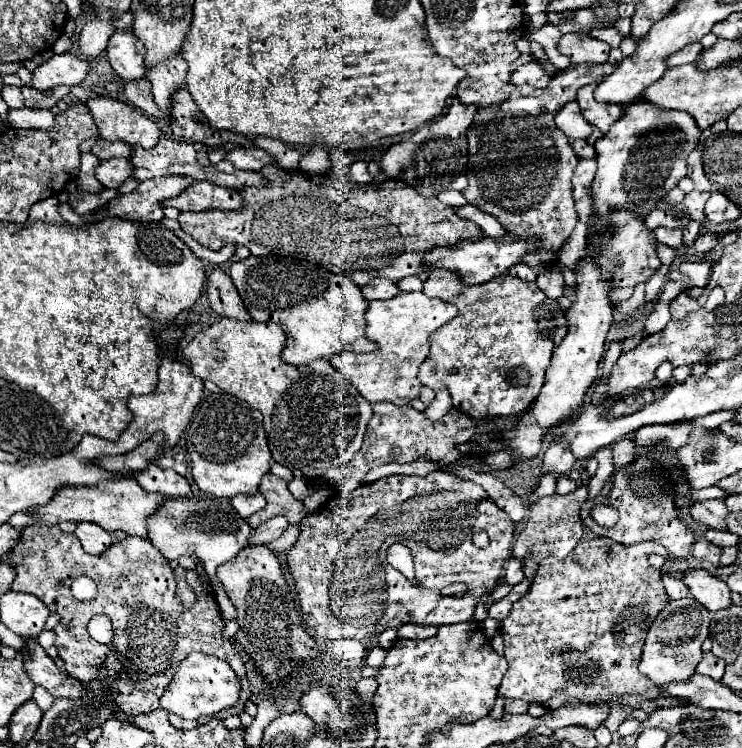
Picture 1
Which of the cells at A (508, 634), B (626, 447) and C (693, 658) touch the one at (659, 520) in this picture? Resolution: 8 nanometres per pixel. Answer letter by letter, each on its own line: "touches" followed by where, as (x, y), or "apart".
A: touches (639, 543)
B: touches (629, 464)
C: apart

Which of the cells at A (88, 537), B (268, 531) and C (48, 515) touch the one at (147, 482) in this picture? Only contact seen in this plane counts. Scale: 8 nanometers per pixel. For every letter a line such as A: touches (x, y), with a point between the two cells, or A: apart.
A: apart
B: apart
C: touches (146, 491)

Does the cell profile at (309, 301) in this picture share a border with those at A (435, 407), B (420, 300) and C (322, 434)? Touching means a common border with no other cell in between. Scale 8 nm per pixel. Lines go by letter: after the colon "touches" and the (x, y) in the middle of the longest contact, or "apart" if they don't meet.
A: apart
B: touches (365, 335)
C: touches (284, 347)

